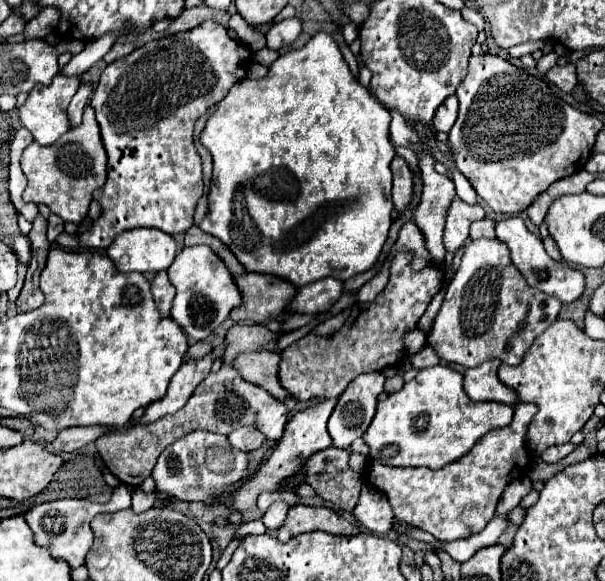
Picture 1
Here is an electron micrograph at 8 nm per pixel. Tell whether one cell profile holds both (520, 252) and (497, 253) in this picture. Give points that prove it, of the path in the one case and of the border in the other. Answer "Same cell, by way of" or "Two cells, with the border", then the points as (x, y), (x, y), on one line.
Two cells, with the border (496, 238), (504, 242), (505, 246), (508, 246), (509, 258), (512, 260), (513, 266), (516, 266), (516, 269), (526, 279)

